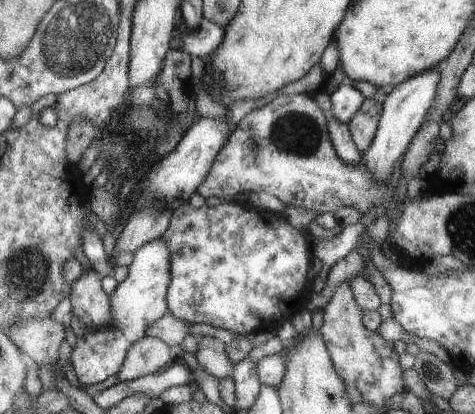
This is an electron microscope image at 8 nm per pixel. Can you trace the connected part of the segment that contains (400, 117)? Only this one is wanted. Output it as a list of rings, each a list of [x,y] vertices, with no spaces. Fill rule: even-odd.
[[[438,65],[403,79],[388,94],[380,96],[382,111],[375,134],[370,147],[362,152],[360,156],[361,168],[365,167],[365,171],[369,171],[374,179],[378,181],[389,179],[395,160],[397,160],[399,154],[406,152],[410,141],[413,140],[414,134],[418,132],[418,128],[435,100],[439,80],[440,68]]]

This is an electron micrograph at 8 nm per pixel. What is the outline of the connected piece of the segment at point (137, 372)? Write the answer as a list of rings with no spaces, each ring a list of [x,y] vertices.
[[[145,336],[130,346],[121,370],[116,374],[118,383],[157,373],[171,362],[169,347],[157,337]]]

